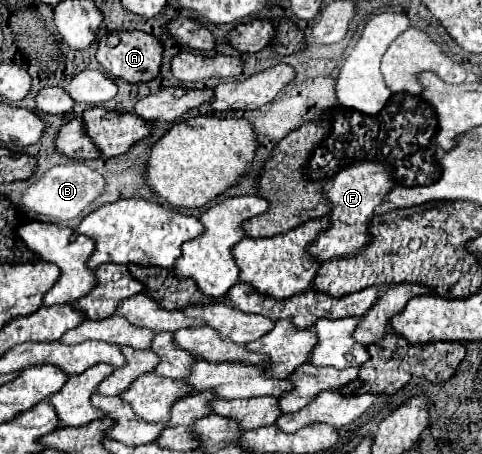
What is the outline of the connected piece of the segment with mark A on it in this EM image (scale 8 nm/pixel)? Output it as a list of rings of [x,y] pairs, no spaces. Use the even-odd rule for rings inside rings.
[[[108,31],[106,37],[102,37],[96,43],[96,61],[112,75],[130,83],[142,83],[152,81],[162,63],[162,43],[144,31]]]

